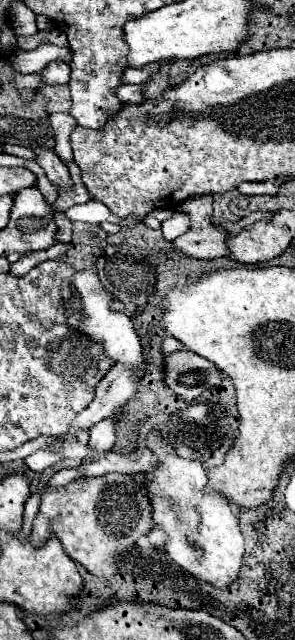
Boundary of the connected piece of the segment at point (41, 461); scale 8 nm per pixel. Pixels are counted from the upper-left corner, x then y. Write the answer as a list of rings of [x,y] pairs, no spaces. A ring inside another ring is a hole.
[[[48,451],[48,453],[34,453],[34,455],[26,457],[26,465],[28,465],[32,471],[42,473],[44,469],[52,467],[54,463],[58,463],[60,459],[62,459],[62,457],[56,457],[56,453],[52,453],[52,451]]]

